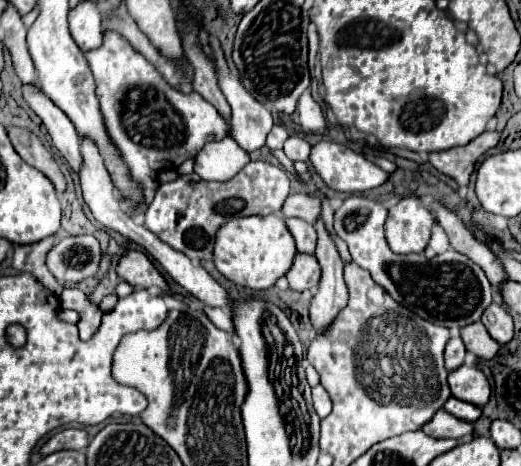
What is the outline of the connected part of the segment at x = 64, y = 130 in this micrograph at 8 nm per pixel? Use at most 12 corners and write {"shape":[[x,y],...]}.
{"shape":[[37,82],[21,88],[53,146],[77,172],[79,134]]}

